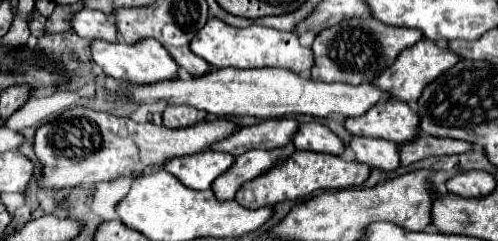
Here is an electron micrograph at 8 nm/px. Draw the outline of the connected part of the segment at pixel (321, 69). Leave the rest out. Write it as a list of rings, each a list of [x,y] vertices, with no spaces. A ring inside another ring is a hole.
[[[358,17],[348,19],[344,23],[338,23],[336,27],[330,27],[322,31],[312,45],[314,51],[314,67],[310,69],[310,77],[316,81],[340,81],[348,85],[362,85],[376,79],[390,63],[396,59],[396,55],[412,47],[422,39],[422,33],[416,29],[406,27],[388,27],[376,19],[370,17]]]

